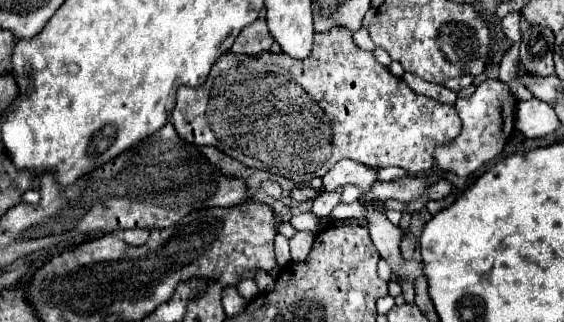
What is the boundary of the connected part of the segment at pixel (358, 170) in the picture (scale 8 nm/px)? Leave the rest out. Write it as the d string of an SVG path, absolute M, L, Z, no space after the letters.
M341 160L327 172L327 176L323 178L323 186L327 192L333 192L345 184L357 184L361 190L367 190L367 186L371 186L375 180L377 178L375 178L373 168L369 168L361 162Z

